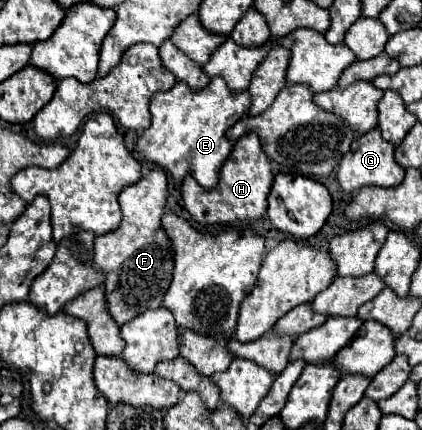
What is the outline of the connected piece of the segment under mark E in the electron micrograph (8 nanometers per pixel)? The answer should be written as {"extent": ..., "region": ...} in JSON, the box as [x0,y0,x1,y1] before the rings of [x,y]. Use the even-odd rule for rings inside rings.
{"extent":[136,77,250,189],"region":[[[216,77],[210,81],[208,87],[204,87],[202,91],[190,91],[186,83],[176,83],[172,89],[156,93],[150,99],[150,113],[152,113],[152,125],[138,137],[136,141],[136,151],[150,163],[158,165],[160,169],[164,169],[174,185],[182,185],[182,181],[190,175],[198,181],[200,187],[210,189],[218,183],[220,179],[220,169],[224,165],[224,161],[230,155],[230,141],[226,139],[226,131],[244,117],[244,113],[248,111],[250,105],[250,95],[244,93],[232,93],[228,89],[228,85],[224,83],[224,79]]]}

